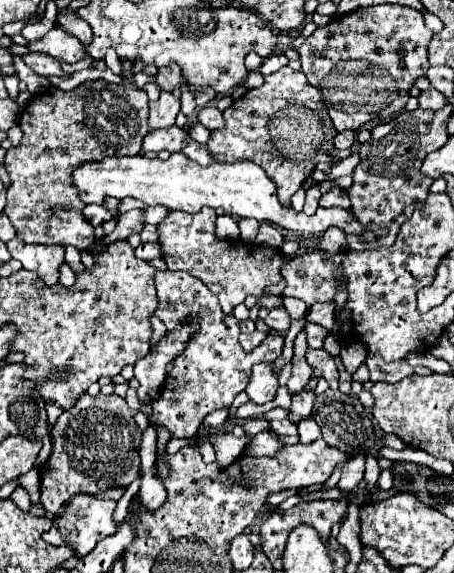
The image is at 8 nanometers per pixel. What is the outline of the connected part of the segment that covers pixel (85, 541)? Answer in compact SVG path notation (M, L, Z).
M75 495L69 501L69 507L65 509L65 515L57 521L53 521L53 527L43 533L43 541L47 541L49 545L67 545L73 549L75 557L85 557L87 553L91 553L91 549L97 545L99 539L113 535L113 531L117 531L115 523L113 523L113 511L115 511L115 501L109 499L93 499L91 495Z

